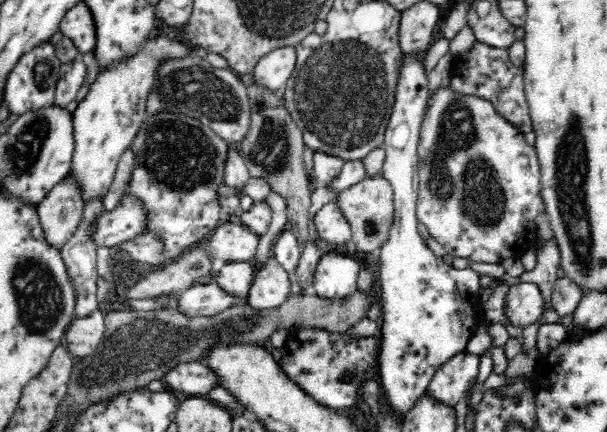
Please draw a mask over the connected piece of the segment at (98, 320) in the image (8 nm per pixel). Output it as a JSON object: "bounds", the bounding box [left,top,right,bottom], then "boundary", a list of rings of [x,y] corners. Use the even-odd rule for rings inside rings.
{"bounds":[64,311,105,358],"boundary":[[[96,311],[90,317],[77,318],[71,324],[64,347],[73,358],[88,358],[98,348],[105,334],[105,316]]]}

